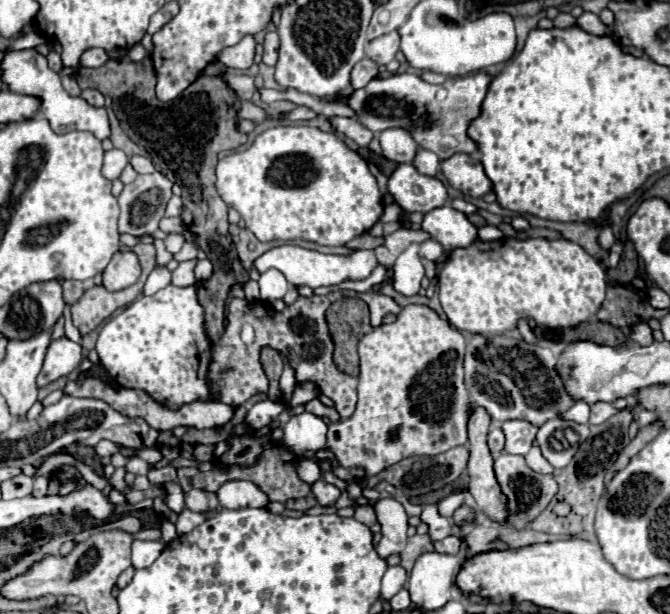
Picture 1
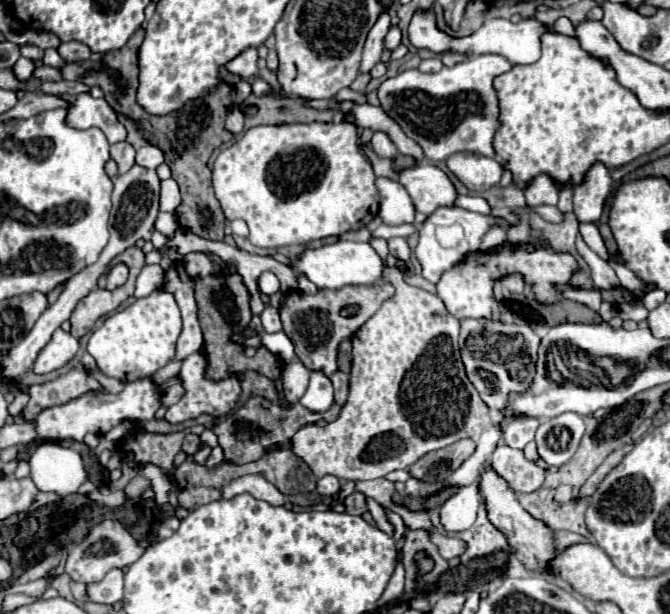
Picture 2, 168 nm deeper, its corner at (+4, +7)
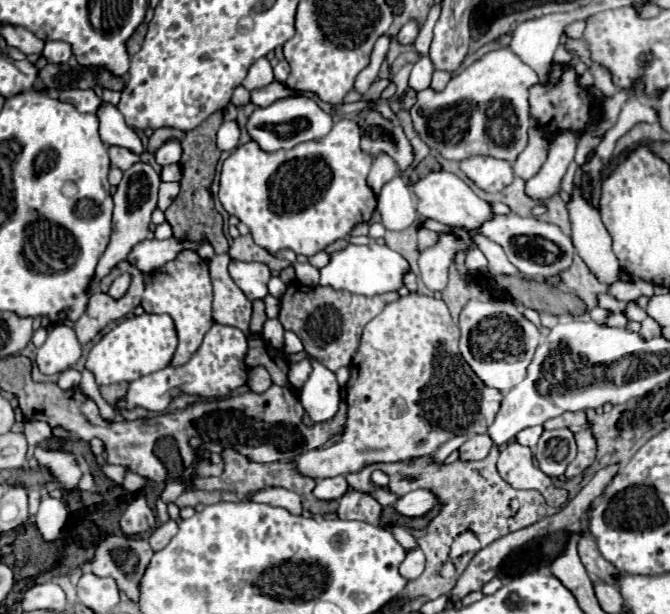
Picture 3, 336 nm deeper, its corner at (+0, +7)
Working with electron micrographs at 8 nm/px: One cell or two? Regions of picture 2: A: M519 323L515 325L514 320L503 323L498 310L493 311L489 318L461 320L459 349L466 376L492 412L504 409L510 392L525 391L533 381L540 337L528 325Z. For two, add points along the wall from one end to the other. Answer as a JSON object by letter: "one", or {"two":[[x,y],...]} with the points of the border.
{"A":"one"}

